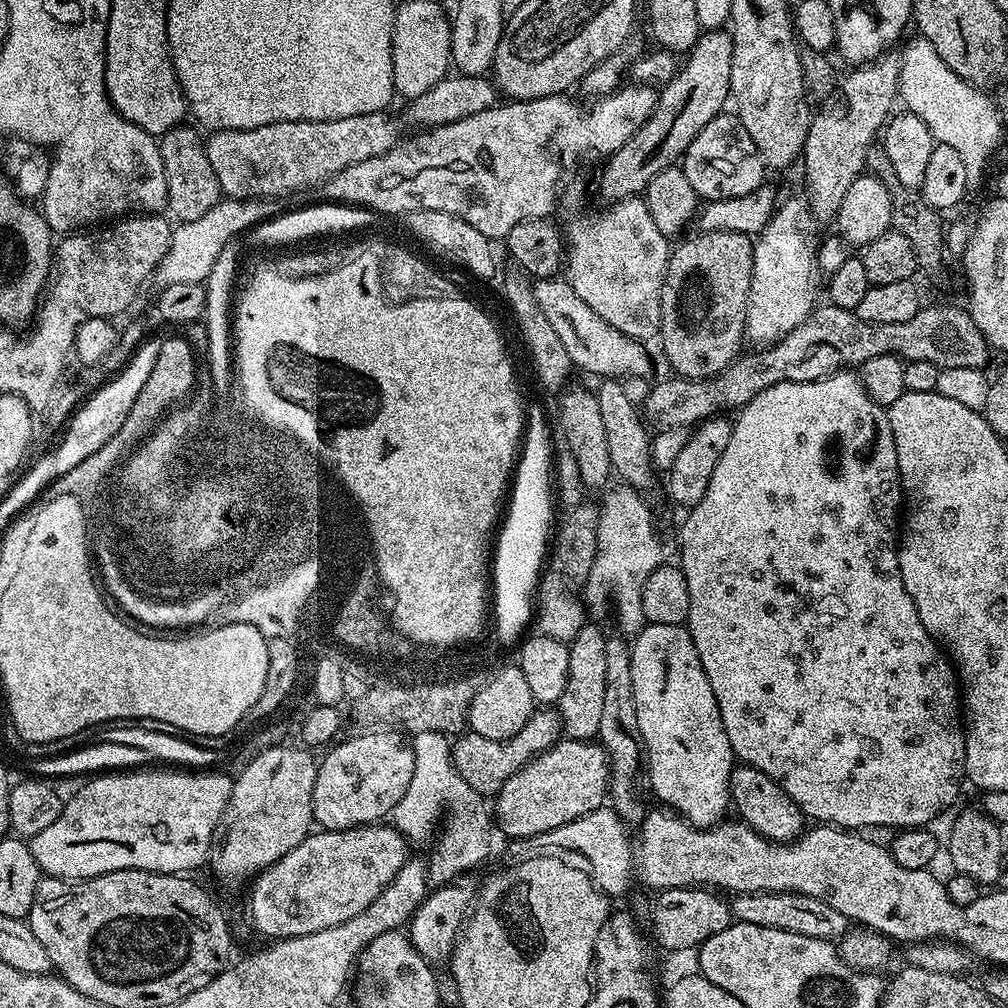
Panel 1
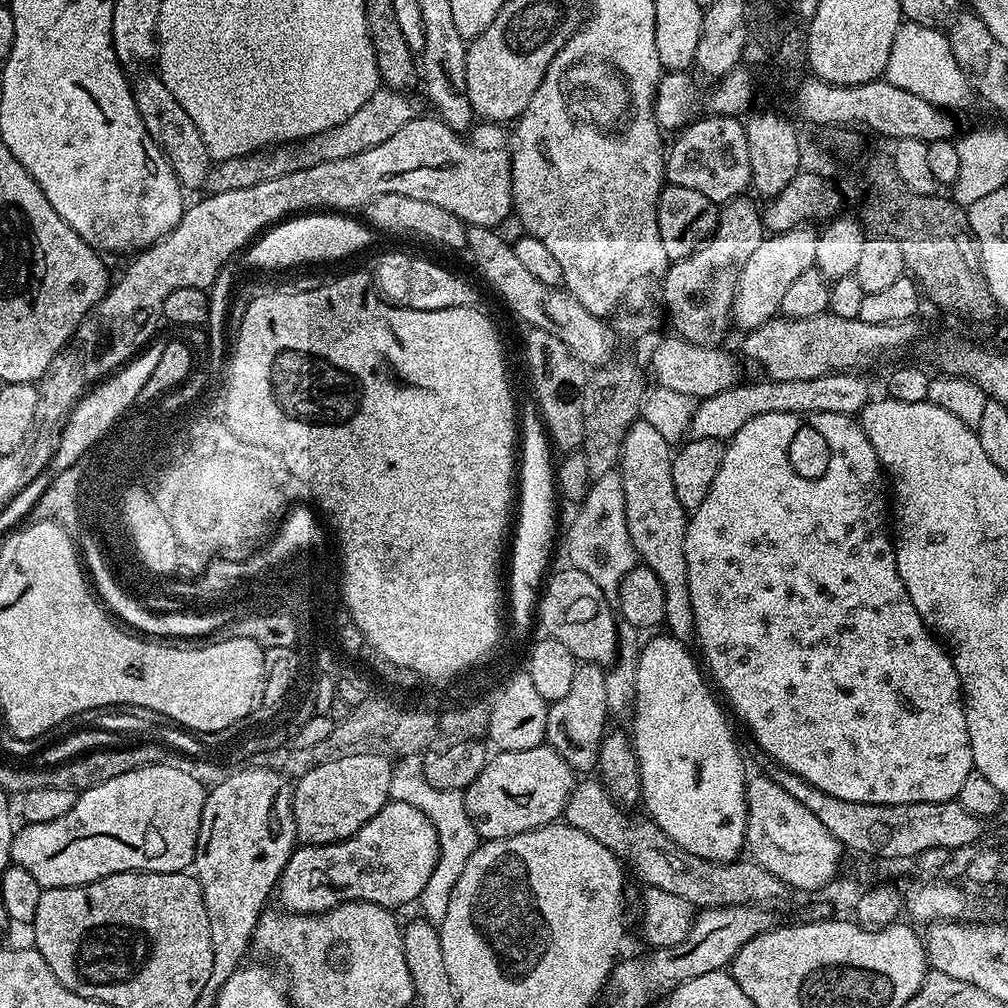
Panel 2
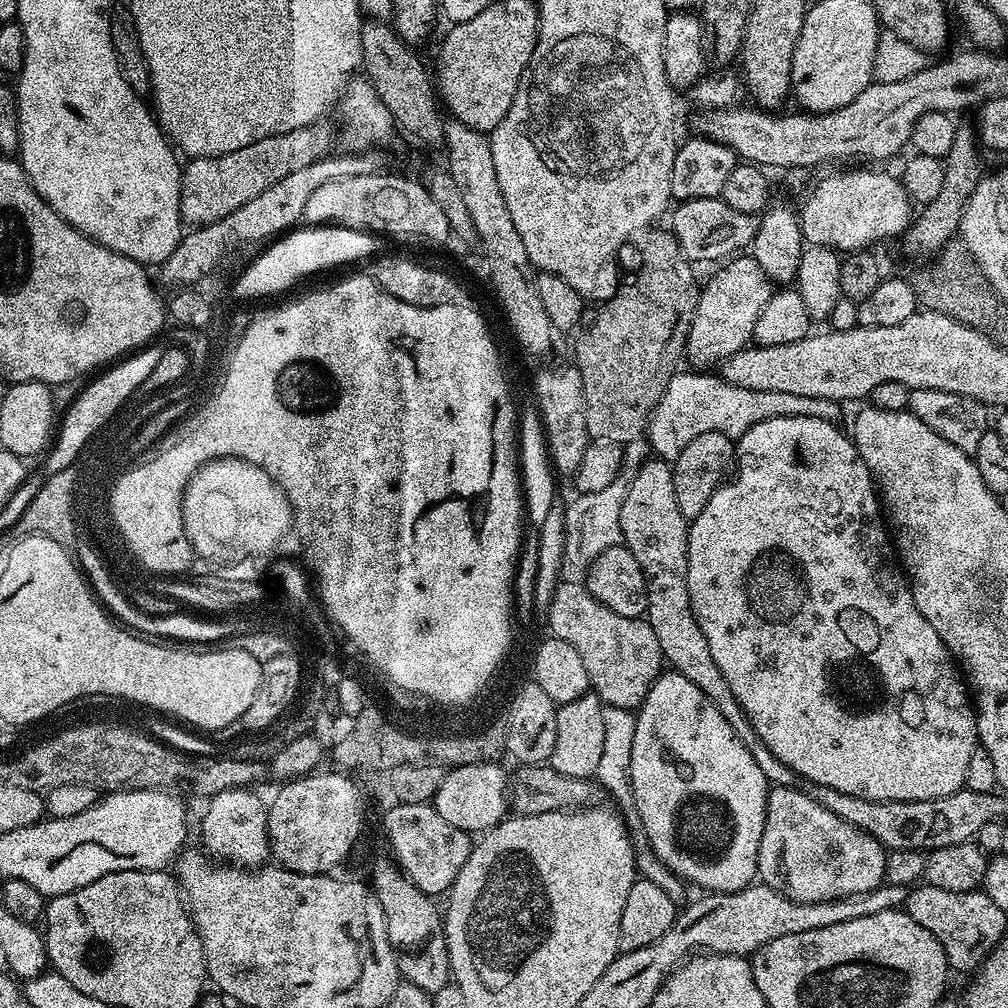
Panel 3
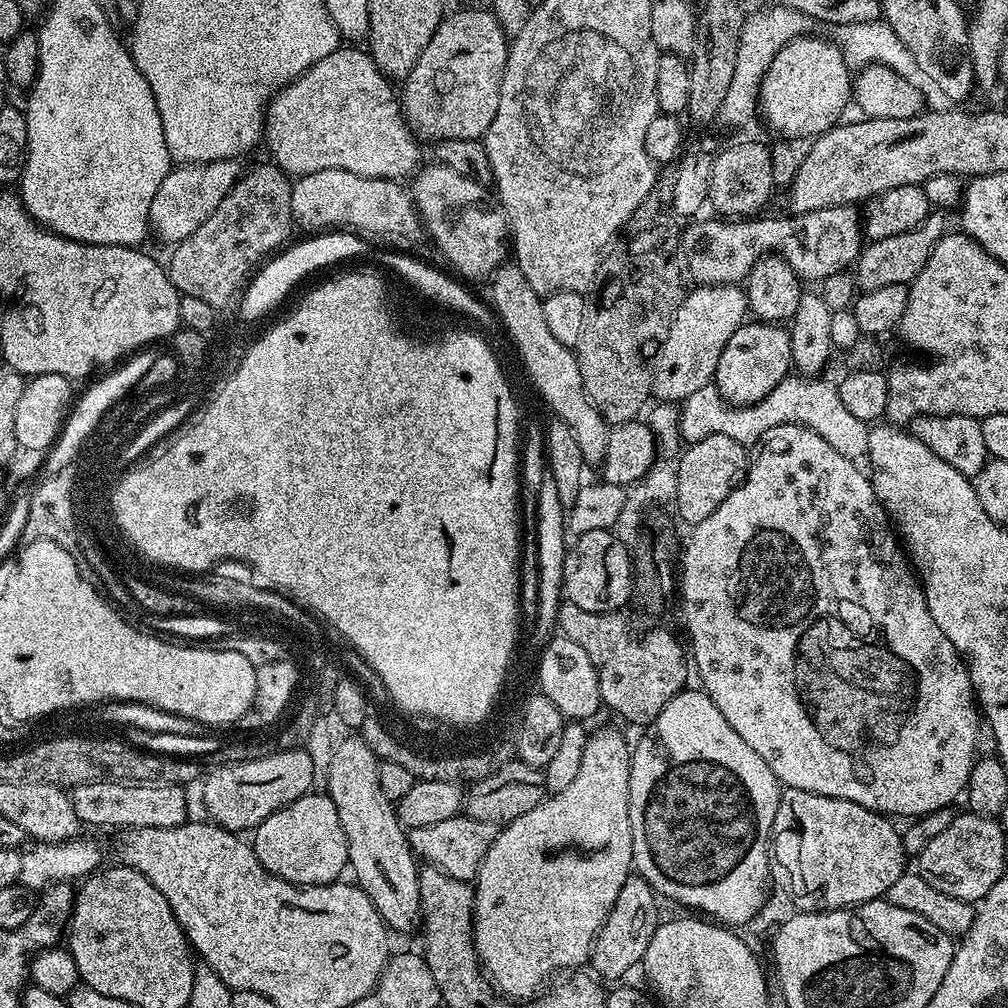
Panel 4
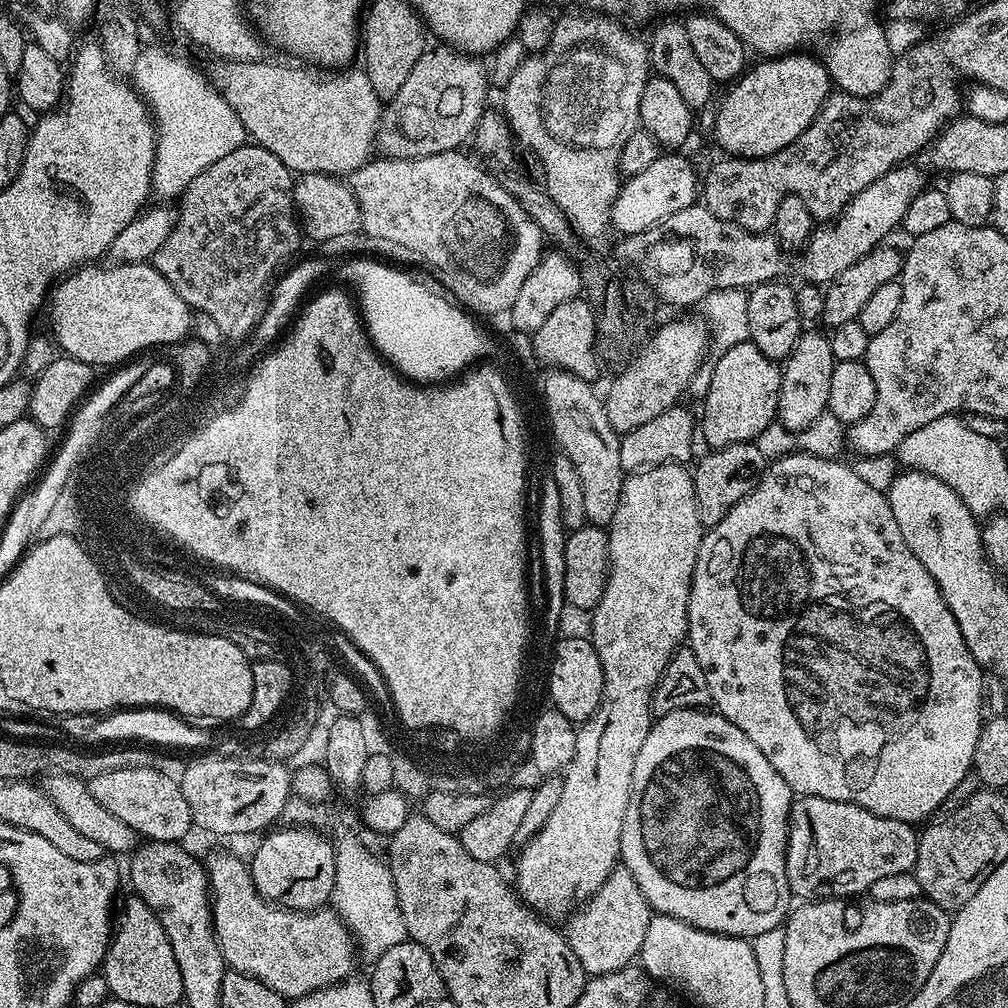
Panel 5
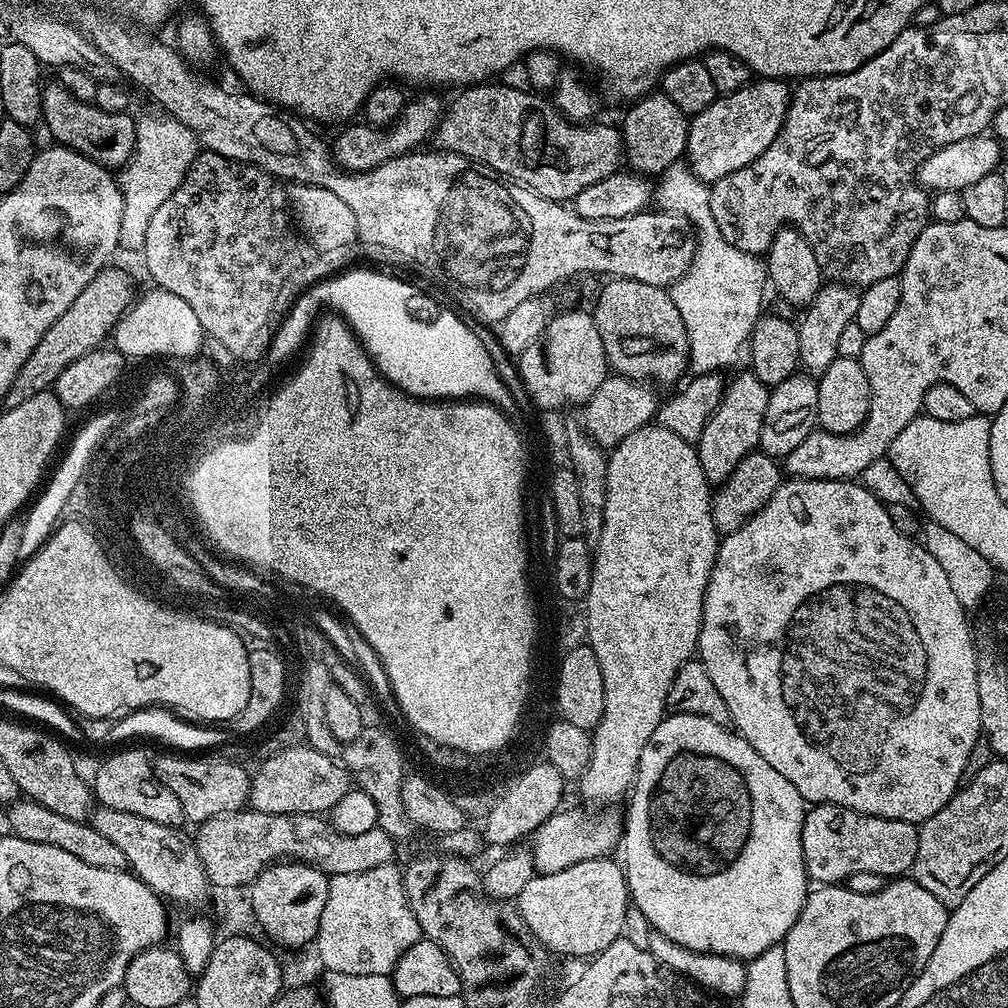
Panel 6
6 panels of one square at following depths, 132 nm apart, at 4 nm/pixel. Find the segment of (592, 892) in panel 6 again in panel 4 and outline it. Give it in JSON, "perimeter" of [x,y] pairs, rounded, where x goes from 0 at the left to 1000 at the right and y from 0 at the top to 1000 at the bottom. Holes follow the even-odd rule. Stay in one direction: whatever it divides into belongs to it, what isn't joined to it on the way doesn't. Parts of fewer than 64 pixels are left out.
{"perimeter":[[[633,867],[621,871],[601,915],[595,920],[595,926],[587,936],[585,960],[588,960],[586,963],[592,969],[600,973],[611,972],[638,953],[641,938],[645,938],[645,931],[649,931],[649,923],[657,913],[657,908],[651,902],[651,893],[653,894],[652,886]]]}

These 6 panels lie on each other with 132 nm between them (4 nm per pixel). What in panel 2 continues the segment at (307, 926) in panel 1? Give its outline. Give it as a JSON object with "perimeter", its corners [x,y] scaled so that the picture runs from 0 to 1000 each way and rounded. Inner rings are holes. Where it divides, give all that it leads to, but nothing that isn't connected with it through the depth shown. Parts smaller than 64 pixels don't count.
{"perimeter":[[[386,793],[383,800],[379,800],[379,804],[375,804],[375,808],[371,808],[371,812],[367,812],[367,815],[363,815],[363,819],[359,819],[353,826],[345,833],[337,833],[333,837],[302,837],[295,840],[294,844],[290,846],[286,853],[286,858],[282,860],[281,867],[278,868],[278,876],[276,878],[276,889],[278,885],[279,902],[287,905],[301,905],[303,907],[316,907],[319,905],[326,905],[329,901],[334,901],[337,897],[343,895],[351,895],[352,893],[362,893],[368,897],[374,897],[386,903],[394,903],[400,897],[416,894],[417,888],[423,880],[423,875],[427,872],[427,867],[431,867],[432,857],[436,855],[436,831],[431,821],[430,815],[415,804],[412,800],[407,800],[406,797],[391,795]]]}

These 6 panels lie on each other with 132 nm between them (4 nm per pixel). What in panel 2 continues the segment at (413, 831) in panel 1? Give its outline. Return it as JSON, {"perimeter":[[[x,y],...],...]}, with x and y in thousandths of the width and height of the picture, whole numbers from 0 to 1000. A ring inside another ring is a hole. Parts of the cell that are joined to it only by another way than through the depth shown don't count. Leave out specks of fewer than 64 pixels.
{"perimeter":[[[413,747],[396,751],[389,762],[387,774],[386,793],[406,797],[419,807],[423,808],[430,815],[436,831],[436,855],[432,857],[431,867],[423,875],[423,880],[417,888],[415,899],[419,901],[420,910],[426,916],[436,918],[442,909],[443,900],[446,897],[446,887],[449,886],[450,878],[458,867],[459,860],[466,853],[477,837],[476,828],[470,821],[469,813],[462,807],[462,798],[459,787],[452,783],[450,785],[439,785],[438,782],[428,780],[423,774],[420,751]]]}

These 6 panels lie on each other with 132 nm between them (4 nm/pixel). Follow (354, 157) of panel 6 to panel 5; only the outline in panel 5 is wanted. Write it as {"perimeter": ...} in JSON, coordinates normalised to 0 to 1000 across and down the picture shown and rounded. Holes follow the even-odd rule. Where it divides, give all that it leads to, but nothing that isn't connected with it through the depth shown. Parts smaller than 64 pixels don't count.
{"perimeter":[[[443,46],[426,47],[411,62],[407,77],[391,93],[389,99],[380,104],[377,112],[377,126],[373,129],[372,150],[386,159],[410,159],[423,157],[427,153],[438,153],[459,148],[460,142],[469,138],[474,121],[479,117],[486,92],[486,71],[479,59],[465,56]]]}

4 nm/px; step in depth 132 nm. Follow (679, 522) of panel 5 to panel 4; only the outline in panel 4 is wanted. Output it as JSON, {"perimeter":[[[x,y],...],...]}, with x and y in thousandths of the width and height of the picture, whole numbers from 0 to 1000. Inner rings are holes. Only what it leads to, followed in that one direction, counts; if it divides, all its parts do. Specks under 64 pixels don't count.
{"perimeter":[[[595,722],[583,731],[581,740],[577,744],[577,760],[573,763],[573,772],[565,776],[558,785],[545,789],[539,798],[530,800],[530,804],[522,804],[518,812],[510,812],[493,824],[486,843],[482,843],[482,851],[478,851],[476,862],[472,864],[470,874],[470,888],[472,897],[468,901],[468,938],[472,940],[472,949],[476,951],[479,963],[489,981],[497,989],[505,993],[517,992],[523,994],[537,987],[541,979],[540,968],[552,964],[555,960],[571,962],[574,956],[582,957],[587,947],[587,936],[595,926],[595,920],[601,915],[621,871],[628,868],[627,856],[627,820],[625,819],[625,760],[627,748],[625,738],[619,735],[619,730],[611,722]]]}

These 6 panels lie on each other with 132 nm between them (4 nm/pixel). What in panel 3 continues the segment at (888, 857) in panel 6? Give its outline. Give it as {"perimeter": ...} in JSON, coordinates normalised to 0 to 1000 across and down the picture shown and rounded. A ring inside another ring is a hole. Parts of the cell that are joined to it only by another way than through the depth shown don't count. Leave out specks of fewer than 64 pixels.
{"perimeter":[[[763,781],[760,796],[760,812],[756,823],[756,835],[752,839],[750,863],[753,872],[768,884],[793,896],[815,895],[835,892],[845,887],[866,884],[878,876],[881,845],[863,827],[851,823],[831,810],[823,808],[819,800],[804,792],[801,785],[789,782]]]}

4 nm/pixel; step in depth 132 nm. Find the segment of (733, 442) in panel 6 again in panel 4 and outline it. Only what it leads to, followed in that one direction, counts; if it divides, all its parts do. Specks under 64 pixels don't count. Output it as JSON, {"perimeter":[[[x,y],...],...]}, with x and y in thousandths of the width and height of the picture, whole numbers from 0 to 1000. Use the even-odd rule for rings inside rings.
{"perimeter":[[[740,319],[720,339],[716,355],[712,355],[708,380],[716,395],[731,405],[756,399],[772,379],[776,379],[787,368],[784,351],[784,328],[778,321]]]}

